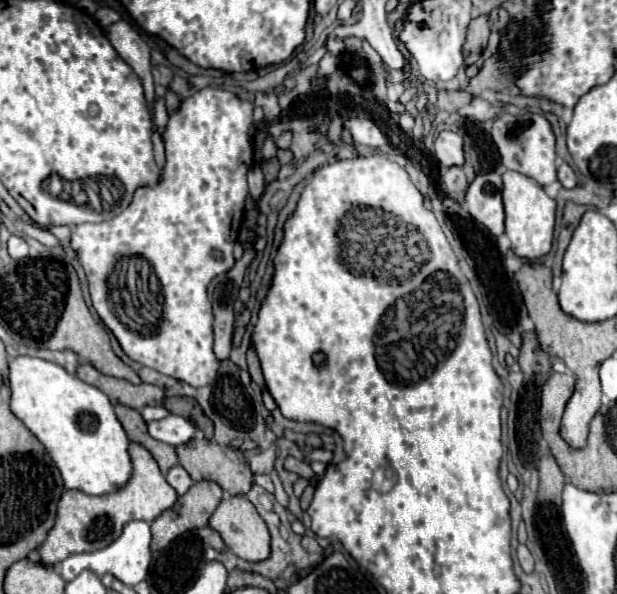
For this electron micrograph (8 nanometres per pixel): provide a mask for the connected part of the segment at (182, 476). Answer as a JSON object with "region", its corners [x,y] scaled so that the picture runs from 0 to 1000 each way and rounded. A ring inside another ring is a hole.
{"region":[[[279,785],[272,795],[269,795],[269,811],[295,835],[314,811],[311,805],[305,801],[305,795],[298,795],[298,788],[292,785]]]}

